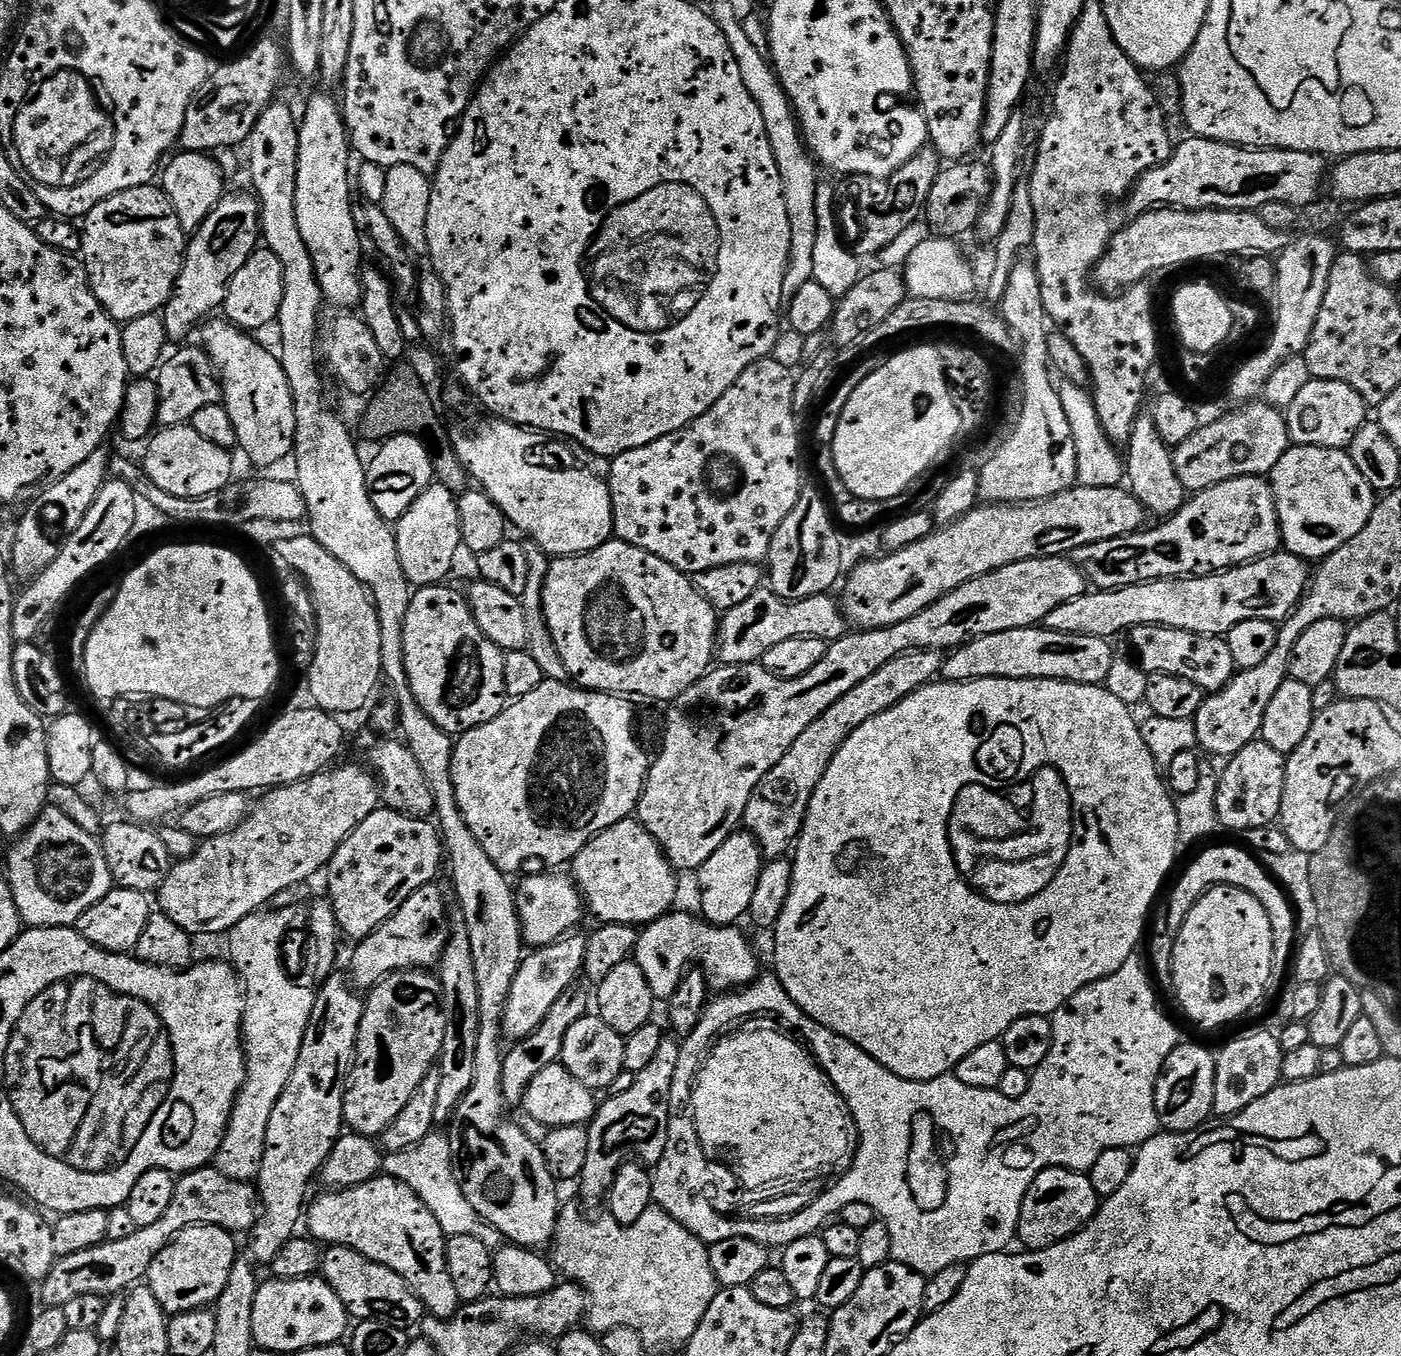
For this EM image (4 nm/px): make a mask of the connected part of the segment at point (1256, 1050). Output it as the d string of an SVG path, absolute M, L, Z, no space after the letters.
M1252 1032L1249 1036L1240 1036L1232 1040L1221 1052L1215 1053L1213 1113L1220 1118L1231 1118L1250 1102L1258 1102L1270 1090L1280 1087L1282 1083L1282 1062L1285 1049L1280 1048L1280 1040L1272 1032Z

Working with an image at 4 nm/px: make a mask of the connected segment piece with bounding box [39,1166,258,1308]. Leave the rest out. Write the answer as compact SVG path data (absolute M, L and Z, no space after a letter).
M214 1166L195 1168L192 1172L183 1173L176 1180L174 1198L170 1198L170 1207L166 1214L150 1226L134 1230L127 1238L107 1239L103 1244L79 1254L61 1256L50 1270L50 1274L39 1285L43 1303L50 1308L63 1308L70 1298L94 1294L111 1298L124 1294L133 1286L139 1285L150 1270L150 1262L162 1254L168 1241L179 1232L199 1224L218 1226L233 1234L251 1233L258 1215L258 1192L251 1183L243 1180L231 1180L223 1176Z

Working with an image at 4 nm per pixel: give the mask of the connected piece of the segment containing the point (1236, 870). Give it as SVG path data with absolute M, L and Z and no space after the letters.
M1220 844L1217 848L1208 848L1184 873L1180 876L1180 881L1172 888L1172 897L1168 900L1168 928L1169 933L1179 932L1184 924L1184 919L1188 917L1188 912L1198 901L1204 897L1209 890L1217 886L1227 886L1229 888L1240 888L1243 892L1249 892L1266 910L1270 918L1272 927L1272 937L1274 938L1274 954L1272 955L1273 969L1289 967L1294 956L1294 945L1298 940L1298 916L1294 911L1294 905L1286 895L1283 888L1274 879L1271 872L1263 863L1260 864L1244 848L1239 848L1236 844Z

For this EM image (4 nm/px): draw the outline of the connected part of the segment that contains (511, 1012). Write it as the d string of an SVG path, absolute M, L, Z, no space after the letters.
M569 934L562 940L555 940L553 944L547 944L544 948L529 951L520 962L520 969L514 978L514 986L508 995L506 1010L502 1021L502 1028L513 1037L513 1041L519 1042L529 1036L550 1014L550 1006L566 994L566 990L581 979L584 971L584 959L586 958L586 944L588 936L576 936Z

